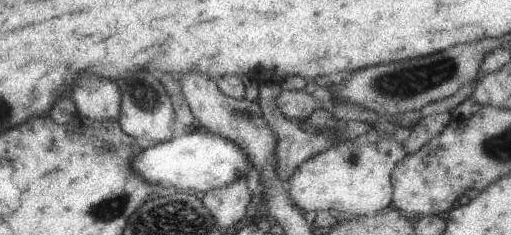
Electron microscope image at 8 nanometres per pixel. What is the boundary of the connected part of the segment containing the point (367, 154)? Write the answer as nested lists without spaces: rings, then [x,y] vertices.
[[[377,138],[375,143],[364,142],[363,140],[344,140],[335,142],[330,148],[319,151],[299,163],[291,177],[286,180],[288,196],[291,203],[298,209],[304,211],[341,211],[351,216],[371,216],[387,207],[392,201],[391,171],[399,159],[405,155],[400,143],[393,139]]]

